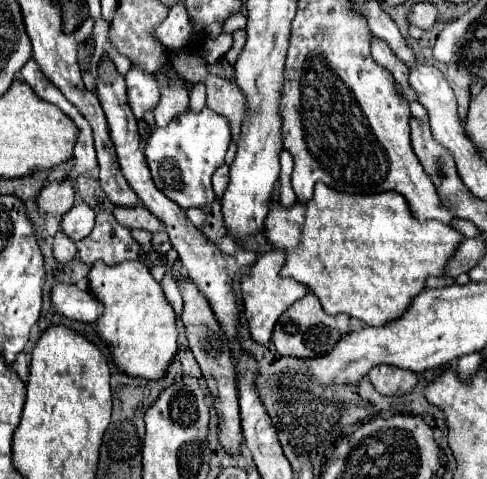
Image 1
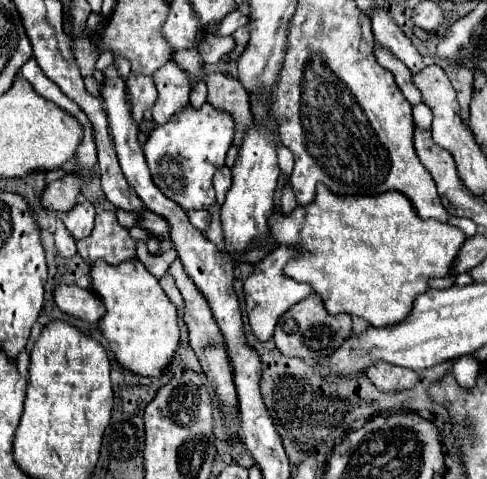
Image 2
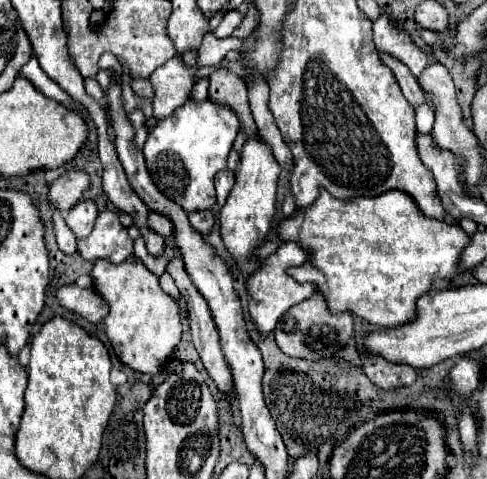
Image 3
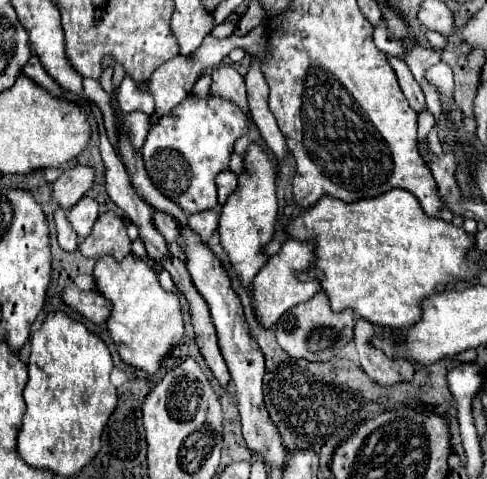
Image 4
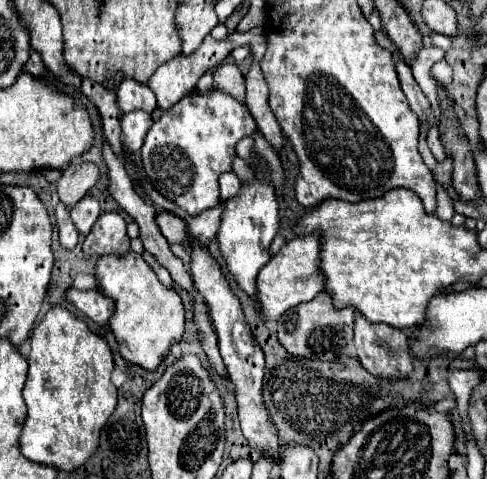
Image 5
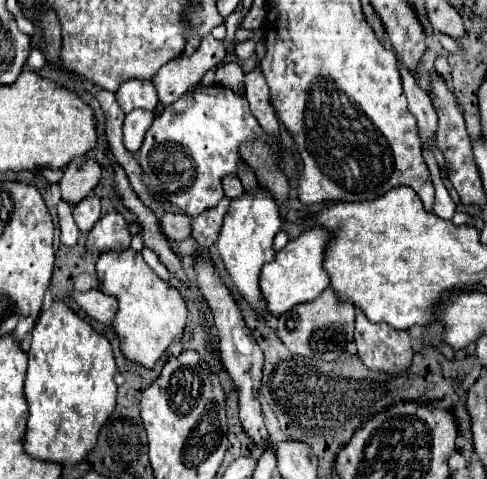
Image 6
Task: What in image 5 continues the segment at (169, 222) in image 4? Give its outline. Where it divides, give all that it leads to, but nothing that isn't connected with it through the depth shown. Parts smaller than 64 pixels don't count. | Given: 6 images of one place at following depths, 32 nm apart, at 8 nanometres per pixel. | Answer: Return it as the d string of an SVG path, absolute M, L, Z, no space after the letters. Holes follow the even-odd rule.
M158 212L158 218L156 218L158 226L160 226L160 232L166 236L166 240L170 244L180 244L188 238L188 222L172 212Z

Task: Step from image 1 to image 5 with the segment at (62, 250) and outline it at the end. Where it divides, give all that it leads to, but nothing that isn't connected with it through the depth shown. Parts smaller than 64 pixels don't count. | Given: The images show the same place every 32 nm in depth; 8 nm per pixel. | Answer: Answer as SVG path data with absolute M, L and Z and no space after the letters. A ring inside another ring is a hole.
M64 204L56 206L56 224L60 230L60 244L64 248L74 248L78 244L78 230L70 218L70 208Z

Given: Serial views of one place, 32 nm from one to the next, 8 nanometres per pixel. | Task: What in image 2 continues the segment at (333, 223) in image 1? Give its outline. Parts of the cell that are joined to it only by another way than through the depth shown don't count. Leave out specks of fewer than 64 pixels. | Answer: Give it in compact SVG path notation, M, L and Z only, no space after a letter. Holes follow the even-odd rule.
M318 184L318 196L316 196L316 200L312 204L298 206L288 216L274 214L272 220L270 220L270 230L272 230L272 234L274 234L274 238L276 238L278 244L286 244L286 246L292 244L300 252L300 258L298 260L288 262L288 266L284 268L284 274L288 274L290 278L294 278L296 282L308 282L314 288L314 292L318 292L322 296L324 306L326 306L328 312L348 312L350 316L364 318L370 326L376 326L376 328L380 328L380 326L392 326L392 324L402 322L404 318L408 318L410 312L412 312L414 300L424 290L428 290L428 282L432 278L448 278L448 276L452 276L452 264L454 264L454 260L456 260L456 256L460 252L460 228L450 226L450 224L444 224L440 220L424 220L424 218L420 218L418 212L416 212L416 208L412 206L412 202L408 202L408 198L404 194L400 194L400 192L396 192L396 190L386 192L386 194L380 194L380 196L348 196L348 198L344 198L344 196L336 196L336 194L328 192L328 188L324 188L322 184Z

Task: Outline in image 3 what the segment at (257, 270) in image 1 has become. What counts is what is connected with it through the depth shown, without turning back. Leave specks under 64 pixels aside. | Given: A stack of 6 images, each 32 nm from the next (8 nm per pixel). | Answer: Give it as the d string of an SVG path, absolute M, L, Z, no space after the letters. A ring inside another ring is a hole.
M286 242L286 244L280 244L280 248L268 256L264 260L264 264L260 266L258 272L254 272L252 280L248 280L248 294L250 294L250 316L254 320L254 326L262 332L262 334L268 334L274 330L278 318L288 310L292 308L294 304L300 304L304 300L308 300L314 292L318 292L316 284L298 284L290 274L288 274L288 268L292 266L302 266L304 262L308 260L308 250L302 248L300 244L296 242Z

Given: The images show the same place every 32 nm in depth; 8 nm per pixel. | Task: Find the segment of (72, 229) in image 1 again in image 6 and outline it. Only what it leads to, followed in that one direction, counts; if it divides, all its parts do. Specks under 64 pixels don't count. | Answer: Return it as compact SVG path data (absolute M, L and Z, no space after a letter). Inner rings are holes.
M96 194L86 196L74 206L74 220L82 232L88 232L100 220L100 216L102 216L102 206Z

